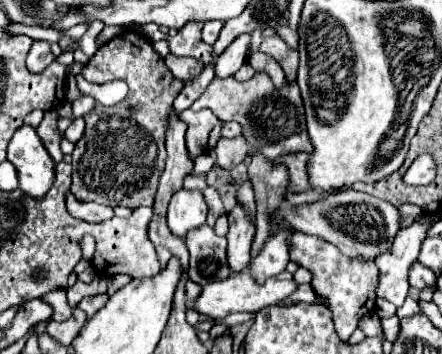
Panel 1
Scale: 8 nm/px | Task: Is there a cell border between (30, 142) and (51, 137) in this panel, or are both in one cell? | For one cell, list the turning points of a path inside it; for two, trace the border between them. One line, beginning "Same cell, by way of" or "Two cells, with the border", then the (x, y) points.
Two cells, with the border (36, 128), (37, 134), (40, 136), (40, 139), (42, 140), (44, 147), (48, 150), (50, 157), (52, 157), (55, 163)

